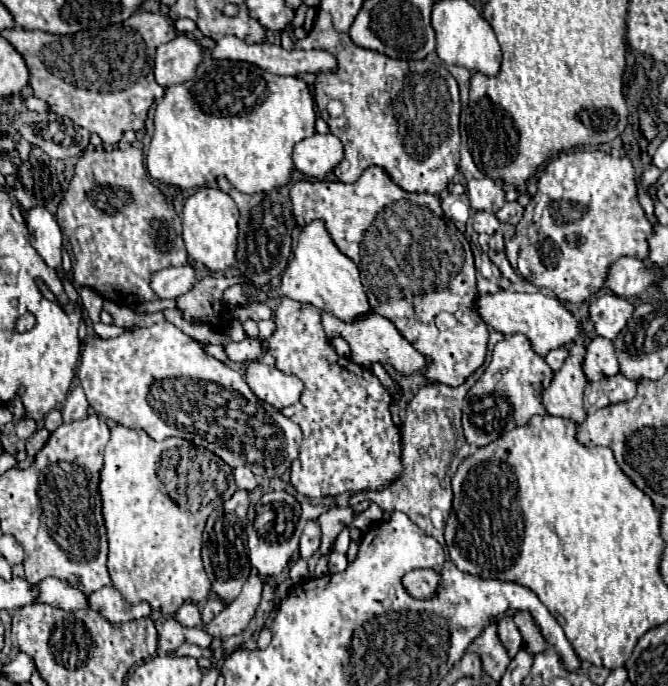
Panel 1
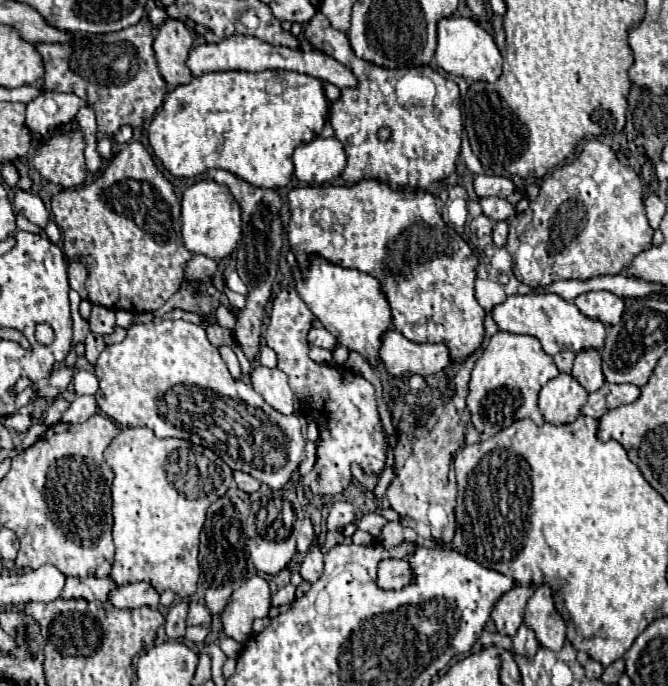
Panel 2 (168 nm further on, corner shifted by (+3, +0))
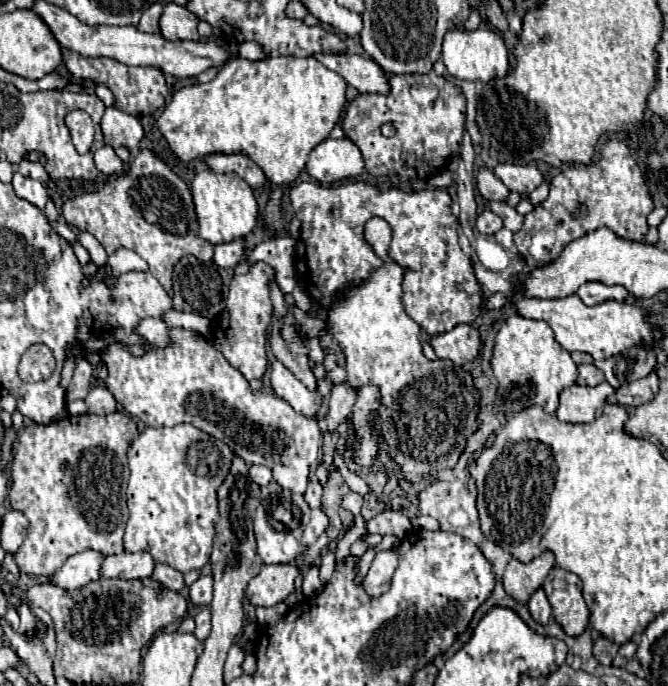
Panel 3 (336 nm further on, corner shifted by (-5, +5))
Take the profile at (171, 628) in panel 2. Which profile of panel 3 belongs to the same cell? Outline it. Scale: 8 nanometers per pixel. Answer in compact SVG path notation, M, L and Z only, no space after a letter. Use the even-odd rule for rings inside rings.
M202 575L196 583L190 585L190 601L194 605L208 605L212 601L212 575Z

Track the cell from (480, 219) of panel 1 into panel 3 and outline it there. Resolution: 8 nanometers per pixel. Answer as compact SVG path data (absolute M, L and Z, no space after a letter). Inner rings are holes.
M484 209L484 213L476 221L476 229L482 235L494 235L494 233L498 233L502 229L502 219L496 213L492 213L490 209Z

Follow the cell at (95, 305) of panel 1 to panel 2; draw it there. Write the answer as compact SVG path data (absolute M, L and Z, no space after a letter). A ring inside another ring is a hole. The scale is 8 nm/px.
M72 262L68 264L68 282L70 288L74 288L82 300L88 300L88 292L84 288L84 280L86 280L86 268L82 266L82 262Z

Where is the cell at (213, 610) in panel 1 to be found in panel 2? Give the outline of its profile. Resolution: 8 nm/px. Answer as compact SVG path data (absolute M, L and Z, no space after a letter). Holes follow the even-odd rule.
M188 626L186 628L186 640L200 646L200 644L204 644L204 638L208 636L208 632L210 632L208 626Z

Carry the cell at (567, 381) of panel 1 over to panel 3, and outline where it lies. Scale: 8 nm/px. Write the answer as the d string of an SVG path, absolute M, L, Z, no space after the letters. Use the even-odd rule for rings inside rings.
M574 383L562 391L556 415L566 423L588 423L596 419L598 409L606 405L610 395L614 395L614 387L608 383L600 383L596 387L582 387Z

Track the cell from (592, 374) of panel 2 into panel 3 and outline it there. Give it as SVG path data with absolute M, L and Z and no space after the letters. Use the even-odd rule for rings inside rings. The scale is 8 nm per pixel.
M580 365L578 373L580 373L578 379L576 379L578 385L600 385L604 381L602 371L594 365Z

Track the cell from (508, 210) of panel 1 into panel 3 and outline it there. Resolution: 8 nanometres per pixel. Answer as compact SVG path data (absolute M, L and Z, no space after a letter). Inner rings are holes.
M480 167L478 169L478 177L476 177L476 185L478 185L478 191L484 199L490 199L490 201L506 201L508 197L508 187L486 167Z

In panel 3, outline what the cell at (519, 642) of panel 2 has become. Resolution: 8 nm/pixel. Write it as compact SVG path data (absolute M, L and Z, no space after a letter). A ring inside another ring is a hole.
M542 587L532 593L532 597L530 597L530 601L528 601L528 607L530 607L530 613L532 613L534 621L538 621L538 623L542 623L542 625L546 625L546 623L550 621L550 617L552 617L552 607L550 607L550 601L546 599L546 593L544 593Z

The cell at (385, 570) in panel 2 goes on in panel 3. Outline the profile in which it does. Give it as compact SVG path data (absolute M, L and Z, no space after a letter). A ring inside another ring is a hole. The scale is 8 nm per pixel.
M394 551L376 553L376 557L374 557L374 561L370 565L370 571L364 577L364 581L362 581L364 591L370 597L384 595L388 591L388 587L390 587L390 579L394 575L396 565L398 565L398 557L396 557Z

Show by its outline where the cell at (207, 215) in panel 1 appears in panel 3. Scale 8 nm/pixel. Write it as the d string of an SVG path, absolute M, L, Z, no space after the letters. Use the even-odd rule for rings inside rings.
M210 169L200 171L200 173L196 173L190 189L192 189L194 207L196 207L198 225L200 225L198 237L218 245L218 243L246 237L252 231L252 227L256 225L258 203L256 203L254 191L236 173L214 173Z

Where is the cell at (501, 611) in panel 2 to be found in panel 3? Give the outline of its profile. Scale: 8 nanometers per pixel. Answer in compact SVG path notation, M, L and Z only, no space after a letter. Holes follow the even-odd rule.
M542 551L538 557L534 557L530 563L520 563L518 559L512 559L504 569L504 589L508 595L512 595L518 601L528 601L530 593L534 589L542 587L546 575L554 567L554 553Z

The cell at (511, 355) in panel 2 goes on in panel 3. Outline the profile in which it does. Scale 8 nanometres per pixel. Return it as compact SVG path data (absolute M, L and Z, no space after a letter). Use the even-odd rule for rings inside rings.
M522 315L508 317L500 327L492 369L500 383L498 401L508 409L508 415L526 405L540 405L548 413L556 413L562 389L576 383L578 377L576 363L572 361L570 353L556 343L550 325L546 321L532 321Z

